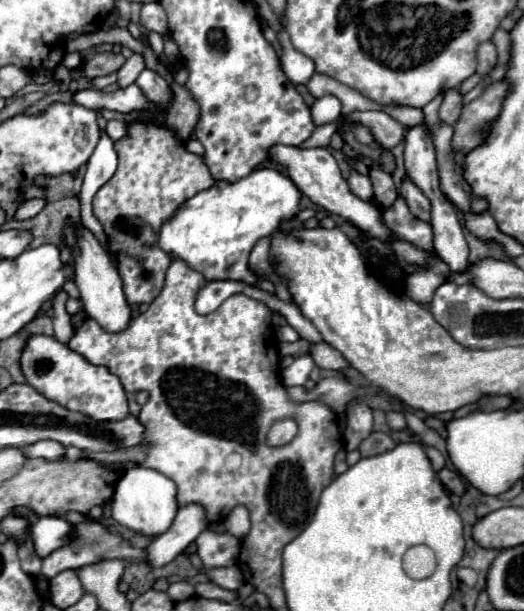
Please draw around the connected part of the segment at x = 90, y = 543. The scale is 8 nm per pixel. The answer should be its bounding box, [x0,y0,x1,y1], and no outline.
[36,523,144,593]

